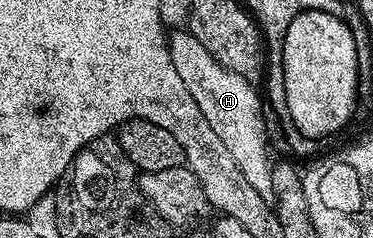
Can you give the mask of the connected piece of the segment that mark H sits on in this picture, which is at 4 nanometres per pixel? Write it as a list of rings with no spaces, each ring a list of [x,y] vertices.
[[[176,28],[171,31],[168,38],[168,51],[170,60],[174,60],[174,69],[177,70],[178,76],[182,76],[187,90],[190,91],[190,96],[194,96],[194,104],[198,104],[198,108],[202,108],[202,116],[206,116],[210,128],[214,128],[214,133],[221,138],[222,144],[226,144],[226,152],[230,152],[234,164],[238,164],[238,172],[242,172],[242,176],[246,176],[246,184],[250,184],[250,188],[254,188],[254,192],[258,192],[258,196],[271,199],[273,197],[272,167],[274,158],[268,155],[268,126],[264,123],[266,106],[261,95],[260,98],[256,95],[256,90],[252,87],[255,85],[242,75],[235,74],[222,64],[218,64],[218,60],[214,60],[214,56],[210,56],[210,52],[206,52],[206,48],[187,28]]]

